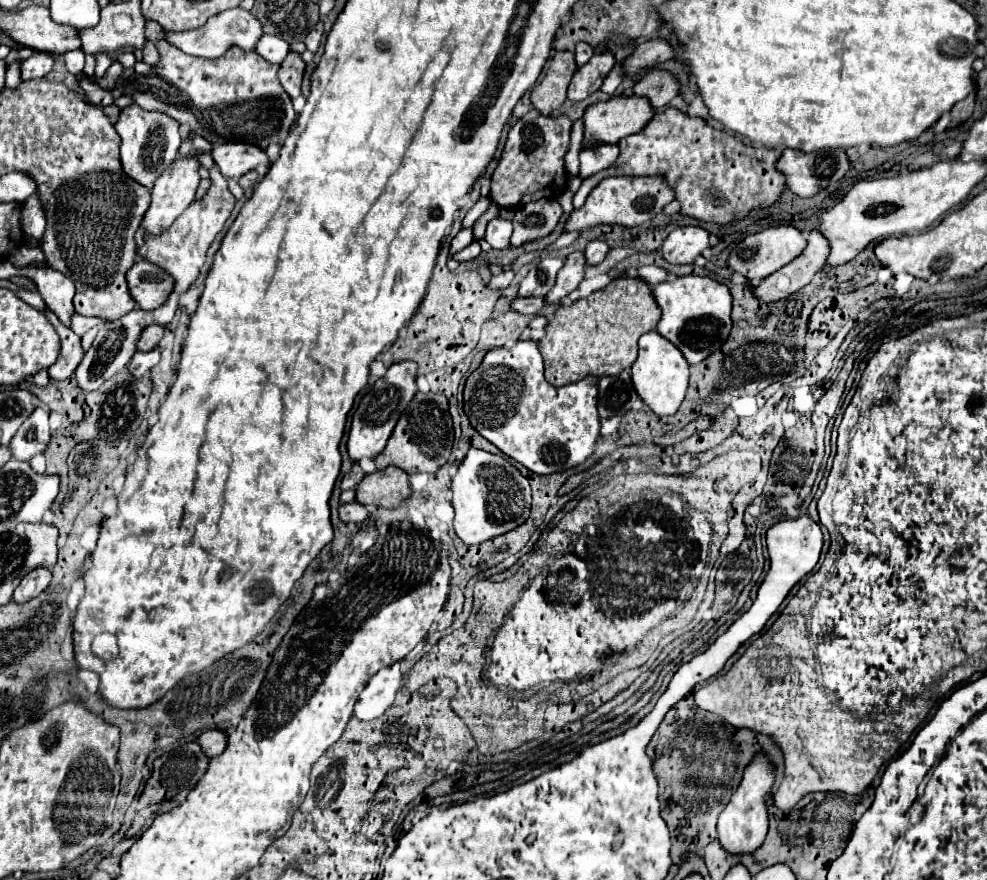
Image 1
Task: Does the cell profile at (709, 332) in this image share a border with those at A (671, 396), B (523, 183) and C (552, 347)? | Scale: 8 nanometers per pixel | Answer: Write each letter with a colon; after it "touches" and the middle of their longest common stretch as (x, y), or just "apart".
A: touches (672, 344)
B: apart
C: touches (657, 306)

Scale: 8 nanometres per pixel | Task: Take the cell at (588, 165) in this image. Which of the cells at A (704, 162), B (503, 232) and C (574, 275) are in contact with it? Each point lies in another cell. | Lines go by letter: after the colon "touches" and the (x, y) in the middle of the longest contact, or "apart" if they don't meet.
A: touches (608, 166)
B: apart
C: apart

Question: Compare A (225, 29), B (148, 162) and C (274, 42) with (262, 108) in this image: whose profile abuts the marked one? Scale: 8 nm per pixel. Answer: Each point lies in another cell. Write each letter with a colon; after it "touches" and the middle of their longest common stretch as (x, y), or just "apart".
A: touches (202, 56)
B: touches (159, 112)
C: touches (264, 58)

